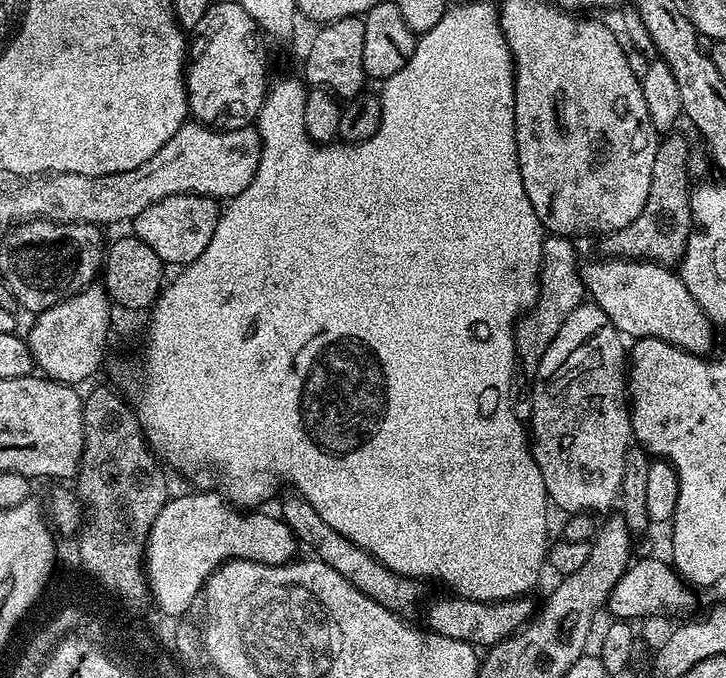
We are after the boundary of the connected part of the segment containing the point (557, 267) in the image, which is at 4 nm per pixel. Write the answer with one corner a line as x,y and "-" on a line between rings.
567,236
545,239
544,265
540,267
540,293
535,306
528,309
514,325
516,354
528,374
538,370
542,354
546,354
558,330
562,330
562,322
570,318
579,304
585,303
584,278
578,264
576,268
576,248
572,244
575,243

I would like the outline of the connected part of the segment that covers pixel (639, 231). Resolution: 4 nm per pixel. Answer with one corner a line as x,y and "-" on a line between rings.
668,134
654,154
654,170
650,173
650,194
642,214
622,230
605,235
600,248
607,257
645,260
665,266
679,265
687,248
688,236
694,229
691,206
693,183
688,182
688,140
684,136

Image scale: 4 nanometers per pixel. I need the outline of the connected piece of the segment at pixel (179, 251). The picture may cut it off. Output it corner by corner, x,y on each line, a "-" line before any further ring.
171,196
154,206
146,206
146,210
136,216
134,234
146,242
165,265
189,264
206,250
206,246
210,246
210,238
214,238
214,226
218,226
222,211
221,205
216,204
219,203
210,196

